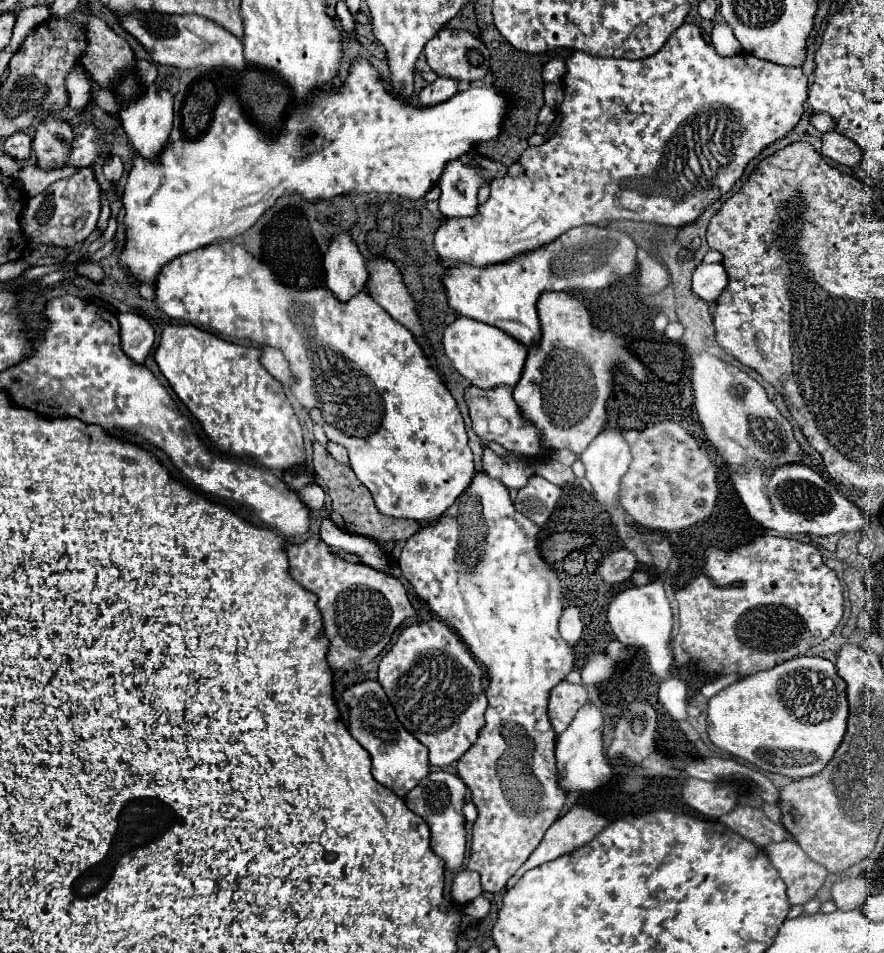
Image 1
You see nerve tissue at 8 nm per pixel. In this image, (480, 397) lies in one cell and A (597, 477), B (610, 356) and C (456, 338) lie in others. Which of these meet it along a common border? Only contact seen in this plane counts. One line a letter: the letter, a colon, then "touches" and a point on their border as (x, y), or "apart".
A: apart
B: touches (528, 422)
C: touches (491, 388)

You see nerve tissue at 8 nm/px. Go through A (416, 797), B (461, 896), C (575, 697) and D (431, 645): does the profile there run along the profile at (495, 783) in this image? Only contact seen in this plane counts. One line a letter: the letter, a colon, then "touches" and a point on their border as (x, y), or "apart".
A: touches (462, 780)
B: touches (476, 873)
C: touches (548, 706)
D: touches (463, 642)

